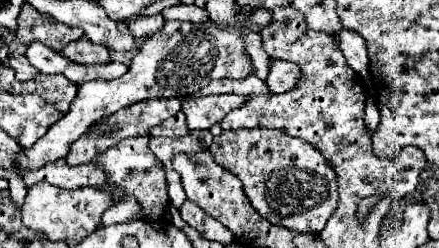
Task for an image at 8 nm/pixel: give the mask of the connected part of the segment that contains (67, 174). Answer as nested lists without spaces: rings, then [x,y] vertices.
[[[65,158],[47,162],[45,166],[37,170],[23,172],[23,182],[27,188],[43,180],[53,186],[68,190],[77,189],[79,186],[105,186],[107,184],[103,170],[97,170],[93,164],[69,166]]]

